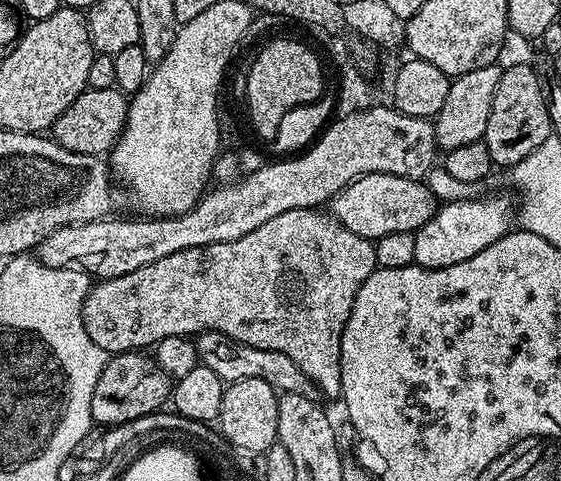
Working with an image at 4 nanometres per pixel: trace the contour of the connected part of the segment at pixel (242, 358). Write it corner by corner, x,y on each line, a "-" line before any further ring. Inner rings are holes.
205,330
197,335
196,358
201,365
212,368
212,372
216,372
216,376
220,376
226,384
251,378
264,380
272,384
274,390
284,394
299,394
309,398
314,398
316,394
314,382
308,380
308,376
304,376
304,372
300,372
300,368
296,368
296,364
289,356
284,356
284,352
272,352
272,348
252,348
252,344
232,340
224,336
224,332

